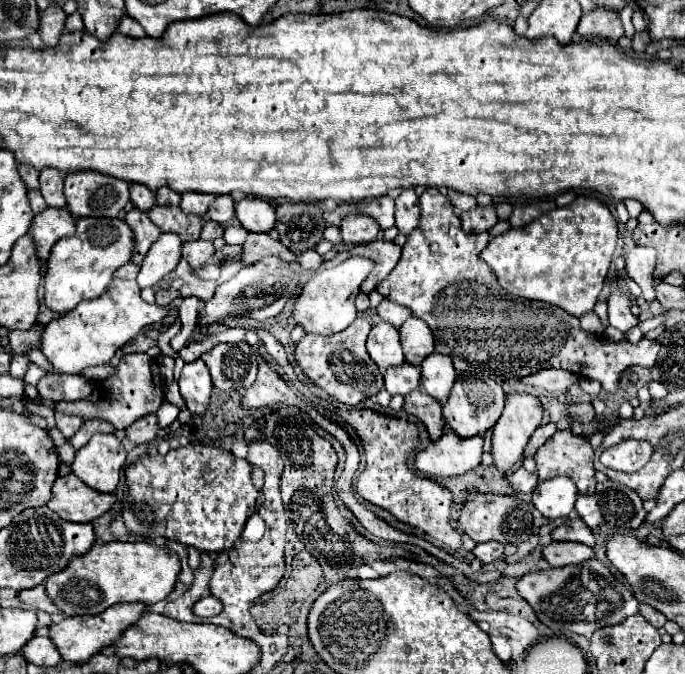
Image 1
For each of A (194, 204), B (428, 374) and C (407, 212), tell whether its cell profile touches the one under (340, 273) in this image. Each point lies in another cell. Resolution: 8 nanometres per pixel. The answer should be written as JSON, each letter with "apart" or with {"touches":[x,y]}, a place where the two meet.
{"A":"apart","B":"apart","C":"apart"}

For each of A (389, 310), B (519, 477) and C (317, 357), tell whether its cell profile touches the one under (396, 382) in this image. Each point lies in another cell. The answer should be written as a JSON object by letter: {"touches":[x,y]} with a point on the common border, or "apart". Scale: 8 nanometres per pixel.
{"A":"apart","B":"apart","C":{"touches":[383,379]}}

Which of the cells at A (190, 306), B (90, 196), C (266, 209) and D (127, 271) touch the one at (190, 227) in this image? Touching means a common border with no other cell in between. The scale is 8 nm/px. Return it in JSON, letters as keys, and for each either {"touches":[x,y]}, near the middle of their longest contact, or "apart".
{"A":"apart","B":"apart","C":"apart","D":"apart"}

